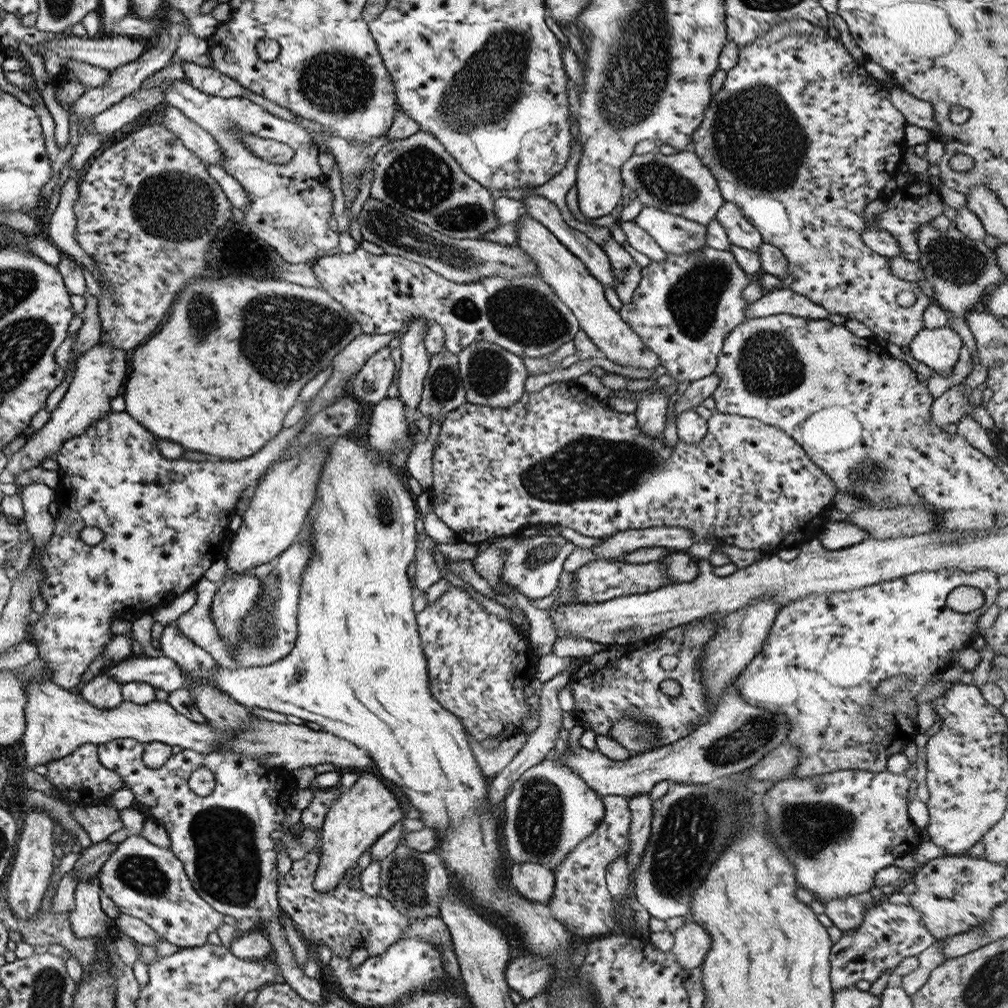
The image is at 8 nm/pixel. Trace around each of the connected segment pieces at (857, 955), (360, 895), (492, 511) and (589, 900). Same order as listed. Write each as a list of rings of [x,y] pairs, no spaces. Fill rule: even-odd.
[[[887,900],[871,906],[864,912],[861,924],[855,930],[841,934],[839,940],[831,945],[828,974],[830,988],[836,991],[854,986],[857,980],[872,983],[883,970],[895,968],[907,956],[917,956],[935,940],[918,921],[918,914],[912,906],[892,904]]]
[[[319,847],[311,849],[304,857],[291,861],[291,867],[286,875],[276,880],[276,897],[279,908],[290,916],[294,927],[304,940],[315,944],[315,946],[327,946],[332,954],[339,958],[347,958],[348,960],[350,954],[358,948],[364,948],[368,957],[381,954],[381,952],[387,950],[387,947],[400,938],[402,932],[413,923],[413,920],[409,920],[407,914],[394,909],[388,903],[388,900],[381,895],[378,894],[375,897],[371,897],[363,893],[360,888],[352,888],[348,882],[360,872],[356,864],[350,866],[345,871],[341,880],[330,891],[323,894],[318,893],[313,888],[312,882],[318,865],[319,855]]]
[[[560,381],[539,391],[524,392],[508,407],[491,408],[466,402],[448,412],[439,429],[437,446],[432,448],[432,485],[428,497],[434,503],[434,515],[456,534],[458,541],[470,544],[477,544],[494,536],[527,533],[533,527],[567,527],[589,538],[603,538],[623,530],[676,526],[692,530],[694,542],[715,537],[719,538],[718,542],[737,549],[762,550],[771,546],[785,549],[815,538],[832,507],[835,494],[836,488],[830,478],[807,458],[796,440],[777,427],[753,418],[715,412],[706,420],[706,433],[701,442],[687,444],[677,439],[673,447],[667,447],[666,442],[661,443],[656,436],[641,434],[633,413],[615,412],[605,401],[593,398],[570,382]]]
[[[599,796],[605,814],[597,828],[584,838],[552,871],[554,885],[547,907],[553,919],[569,932],[583,937],[608,936],[618,933],[614,920],[612,896],[604,884],[606,866],[619,857],[628,855],[628,828],[630,810],[628,800],[621,796]]]

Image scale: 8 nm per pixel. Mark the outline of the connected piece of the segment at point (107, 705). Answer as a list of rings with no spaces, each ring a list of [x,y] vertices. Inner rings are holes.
[[[99,673],[85,683],[78,695],[97,709],[113,709],[122,701],[121,685]]]

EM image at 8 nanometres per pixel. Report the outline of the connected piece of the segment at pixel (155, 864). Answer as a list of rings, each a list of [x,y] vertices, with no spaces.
[[[128,835],[125,840],[116,844],[116,849],[101,865],[98,881],[100,890],[113,901],[121,914],[135,916],[160,935],[161,939],[177,947],[193,948],[204,945],[207,934],[223,924],[223,915],[213,910],[193,890],[182,869],[182,862],[169,849],[155,846],[141,835]]]

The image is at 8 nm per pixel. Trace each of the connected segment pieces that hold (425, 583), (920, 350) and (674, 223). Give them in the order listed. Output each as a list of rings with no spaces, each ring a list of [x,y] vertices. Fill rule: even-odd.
[[[420,533],[416,537],[416,549],[414,552],[416,593],[422,593],[440,578],[440,570],[431,556],[431,552],[436,550],[435,544],[436,542],[425,533]]]
[[[950,326],[923,328],[908,344],[909,354],[938,374],[951,373],[957,362],[959,351],[963,348],[961,339]]]
[[[641,206],[640,212],[632,220],[645,230],[646,234],[665,252],[681,254],[705,248],[706,226],[697,224],[673,214],[665,213],[653,207]]]

